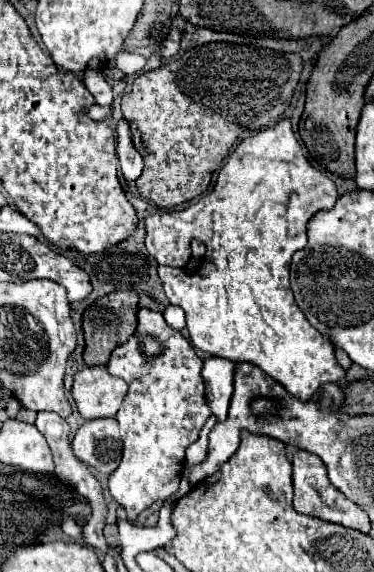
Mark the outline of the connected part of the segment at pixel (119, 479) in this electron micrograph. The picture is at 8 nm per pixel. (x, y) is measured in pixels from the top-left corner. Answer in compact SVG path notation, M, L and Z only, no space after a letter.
M140 309L138 311L138 329L128 339L124 345L120 345L110 361L108 361L108 371L114 373L116 377L122 377L128 383L128 395L122 401L120 411L116 413L116 419L120 423L120 433L122 433L122 461L120 467L110 475L108 489L110 495L126 507L126 513L130 519L138 517L144 509L148 509L156 501L164 501L172 493L178 491L180 487L180 475L184 471L184 451L190 443L198 439L200 429L212 415L210 407L206 405L204 399L204 379L200 375L202 371L202 359L196 355L192 345L182 337L180 331L172 329L162 313L150 311L150 309Z

